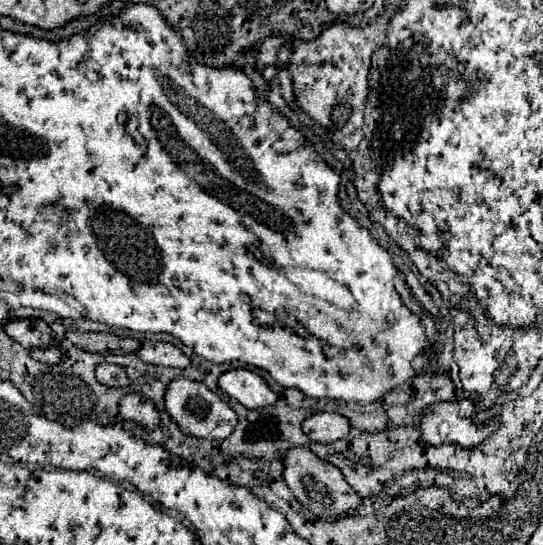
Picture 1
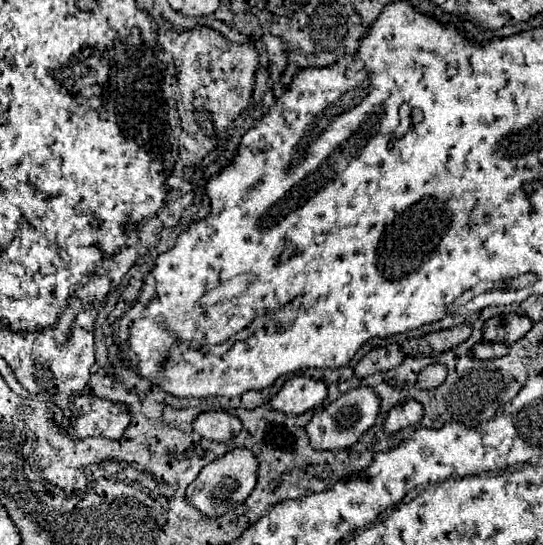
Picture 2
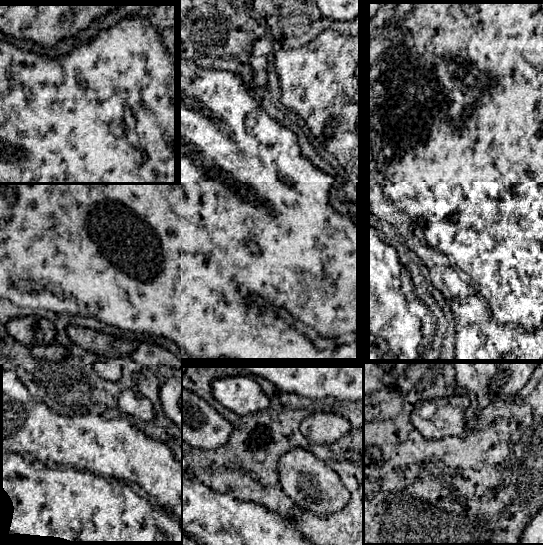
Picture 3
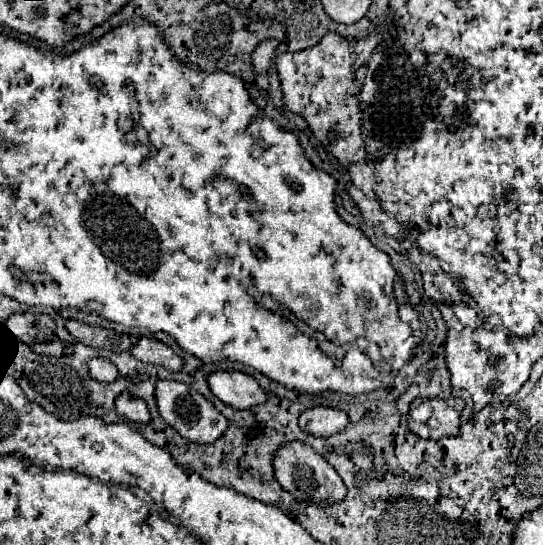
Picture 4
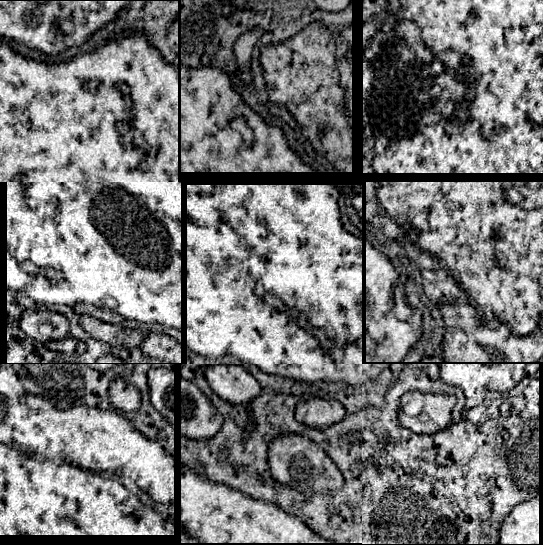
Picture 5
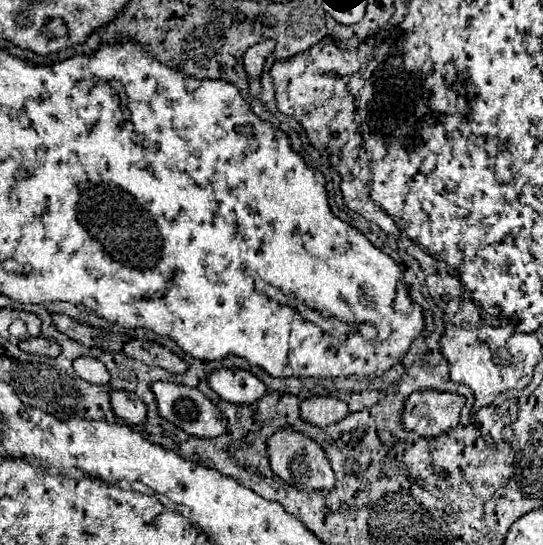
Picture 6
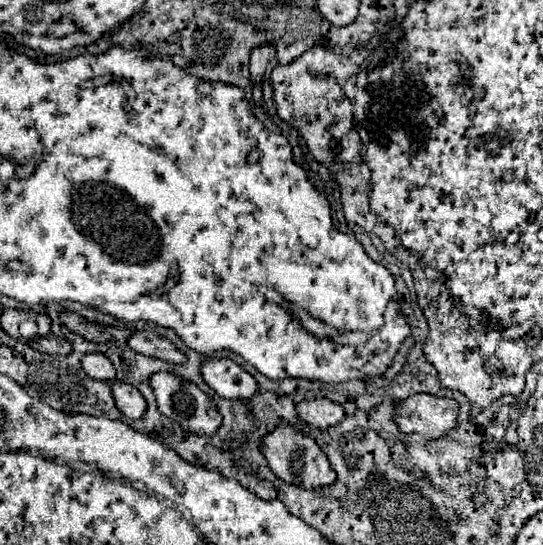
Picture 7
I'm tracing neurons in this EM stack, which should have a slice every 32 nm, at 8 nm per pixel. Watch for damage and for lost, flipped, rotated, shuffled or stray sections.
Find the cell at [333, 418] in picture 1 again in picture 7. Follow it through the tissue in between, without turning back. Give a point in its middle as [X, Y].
[319, 413]

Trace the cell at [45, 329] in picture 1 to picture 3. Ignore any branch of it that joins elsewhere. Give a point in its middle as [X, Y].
[31, 330]

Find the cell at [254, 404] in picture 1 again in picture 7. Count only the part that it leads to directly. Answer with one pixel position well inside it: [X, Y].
[226, 378]

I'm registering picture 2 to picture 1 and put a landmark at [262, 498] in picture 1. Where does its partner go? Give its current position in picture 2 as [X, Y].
[273, 509]

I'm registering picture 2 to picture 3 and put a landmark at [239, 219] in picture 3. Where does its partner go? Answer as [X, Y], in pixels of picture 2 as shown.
[299, 226]

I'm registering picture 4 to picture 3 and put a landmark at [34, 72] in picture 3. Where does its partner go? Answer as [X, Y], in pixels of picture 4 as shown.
[42, 66]

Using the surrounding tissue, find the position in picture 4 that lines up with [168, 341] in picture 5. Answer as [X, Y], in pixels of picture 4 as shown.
[157, 343]

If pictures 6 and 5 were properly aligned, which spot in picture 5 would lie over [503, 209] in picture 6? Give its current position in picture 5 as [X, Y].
[497, 199]

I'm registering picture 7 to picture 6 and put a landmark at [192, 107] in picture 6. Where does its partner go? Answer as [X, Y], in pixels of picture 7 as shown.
[201, 108]

